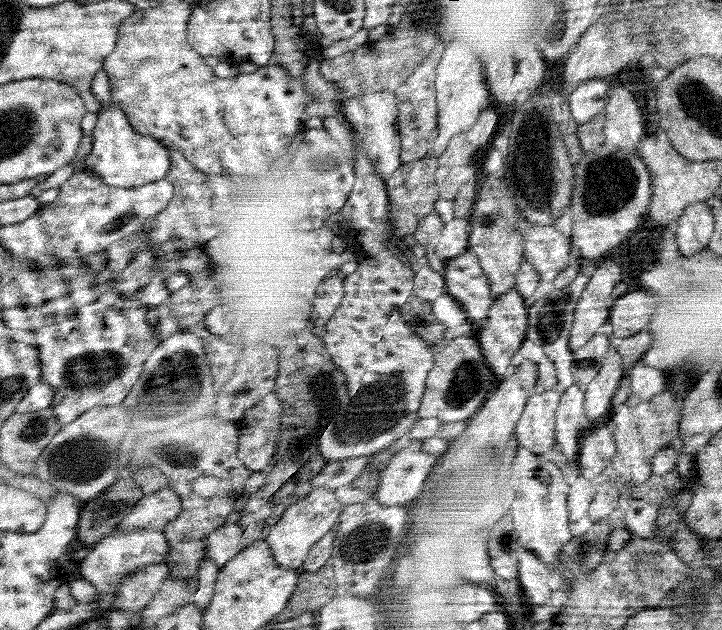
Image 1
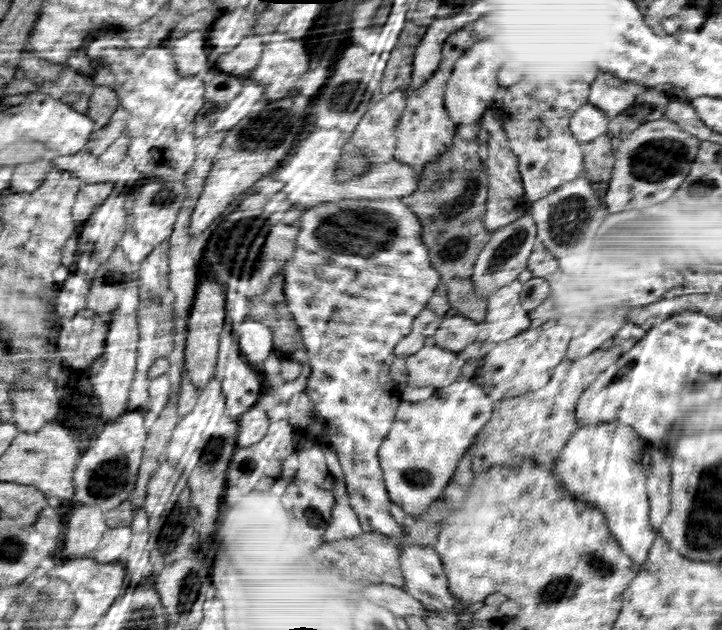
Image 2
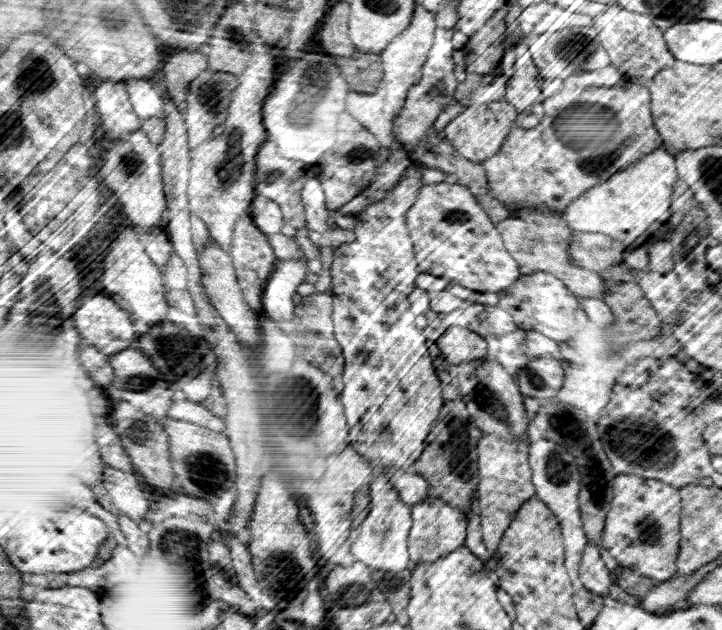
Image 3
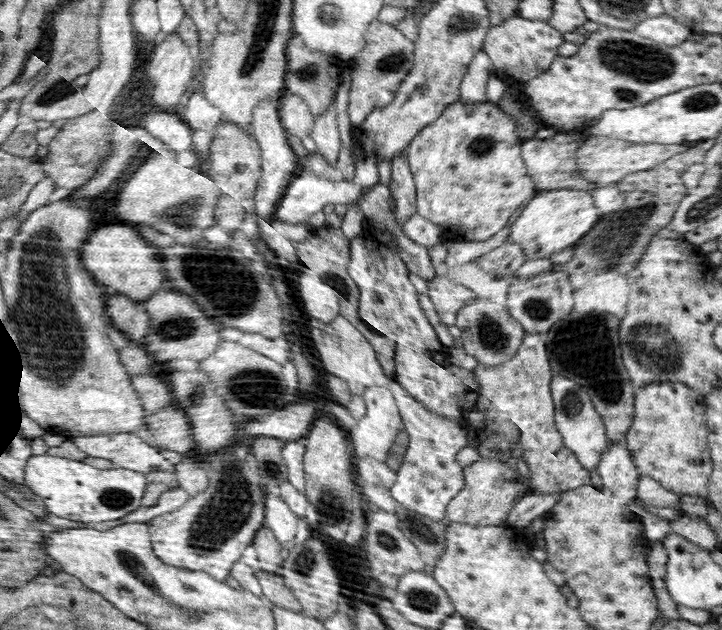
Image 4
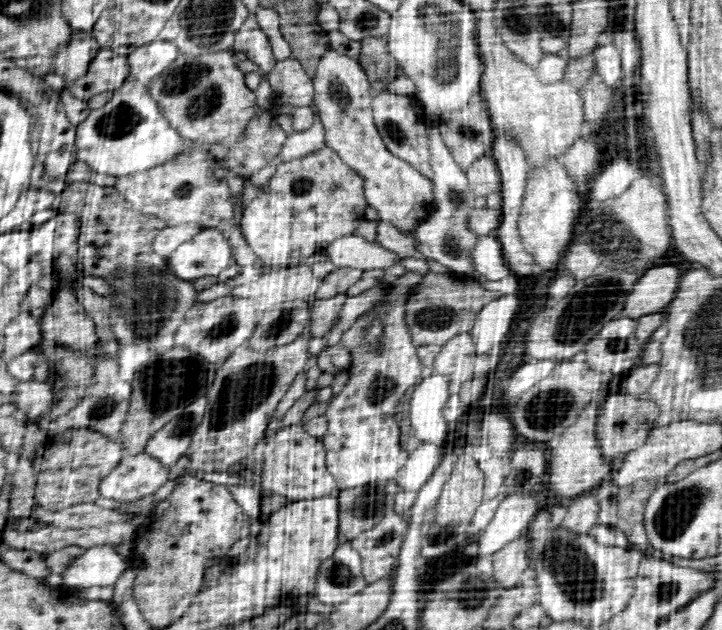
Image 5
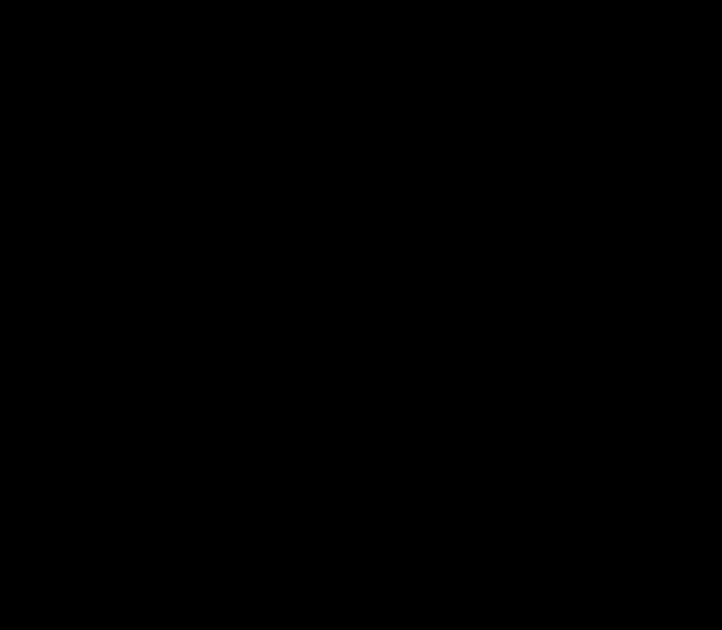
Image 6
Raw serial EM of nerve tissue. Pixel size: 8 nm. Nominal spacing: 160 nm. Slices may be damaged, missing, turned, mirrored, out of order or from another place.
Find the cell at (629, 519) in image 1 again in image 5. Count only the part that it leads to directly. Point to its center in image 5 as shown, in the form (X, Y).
(703, 515)

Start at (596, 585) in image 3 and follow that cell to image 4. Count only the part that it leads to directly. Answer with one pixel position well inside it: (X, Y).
(621, 479)

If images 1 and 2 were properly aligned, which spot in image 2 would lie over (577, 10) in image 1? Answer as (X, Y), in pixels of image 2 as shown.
(118, 622)

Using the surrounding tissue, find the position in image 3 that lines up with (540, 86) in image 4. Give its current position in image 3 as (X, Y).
(496, 165)

